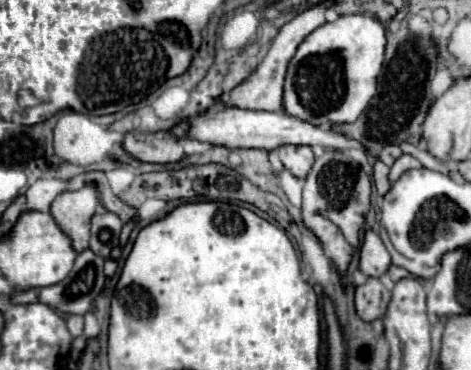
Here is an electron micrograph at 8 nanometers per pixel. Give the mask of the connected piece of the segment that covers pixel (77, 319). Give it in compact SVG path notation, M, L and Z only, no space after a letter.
M68 316L66 324L68 324L68 330L70 330L70 334L72 334L74 338L82 336L82 330L84 330L84 316Z

